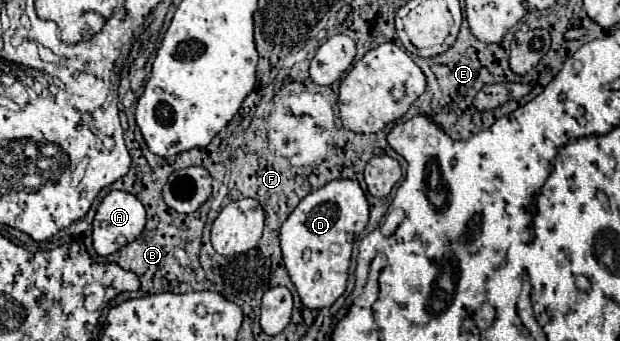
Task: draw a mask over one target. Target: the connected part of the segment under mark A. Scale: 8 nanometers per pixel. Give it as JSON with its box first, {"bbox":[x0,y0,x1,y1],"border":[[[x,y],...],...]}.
{"bbox":[93,191,145,257],"border":[[[111,191],[97,207],[93,221],[93,247],[107,257],[135,241],[145,227],[143,203],[127,191]]]}

